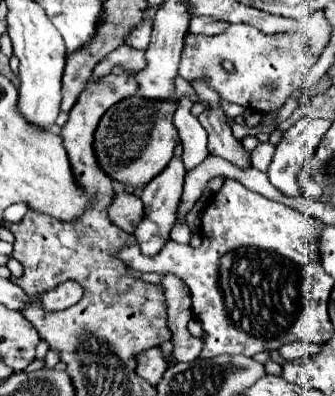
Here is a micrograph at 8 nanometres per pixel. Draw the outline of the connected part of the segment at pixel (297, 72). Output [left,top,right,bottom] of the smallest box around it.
[179,23,315,115]

